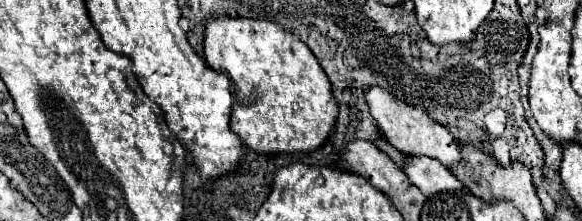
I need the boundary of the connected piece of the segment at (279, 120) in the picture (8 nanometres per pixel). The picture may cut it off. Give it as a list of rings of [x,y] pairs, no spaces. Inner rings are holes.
[[[219,17],[207,23],[203,55],[211,69],[223,73],[233,83],[233,111],[231,129],[255,153],[297,153],[307,155],[329,139],[337,123],[337,103],[329,77],[321,69],[313,51],[293,33],[283,31],[281,25],[267,19],[233,19]]]

